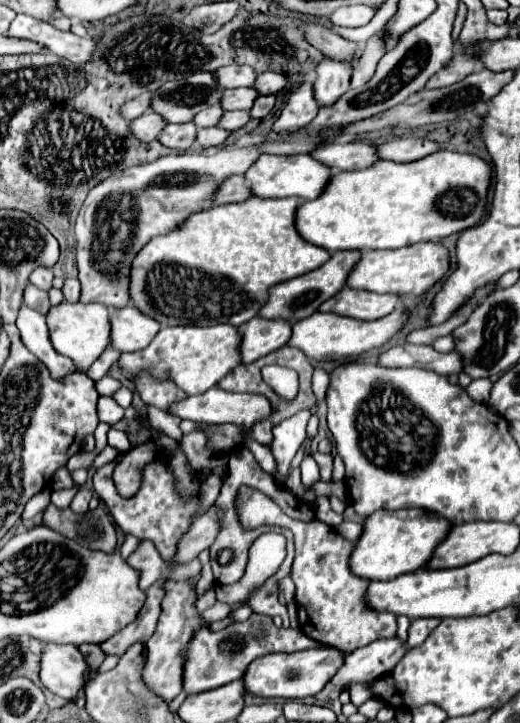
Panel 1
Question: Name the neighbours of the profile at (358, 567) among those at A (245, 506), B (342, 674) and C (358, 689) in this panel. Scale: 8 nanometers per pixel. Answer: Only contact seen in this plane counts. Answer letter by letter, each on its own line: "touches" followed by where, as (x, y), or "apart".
A: touches (349, 568)
B: apart
C: apart

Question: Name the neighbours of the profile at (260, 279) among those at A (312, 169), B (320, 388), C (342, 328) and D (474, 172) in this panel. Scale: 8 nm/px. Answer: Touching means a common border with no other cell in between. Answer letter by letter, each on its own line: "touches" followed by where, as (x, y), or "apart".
A: touches (277, 197)
B: apart
C: apart
D: touches (302, 237)

